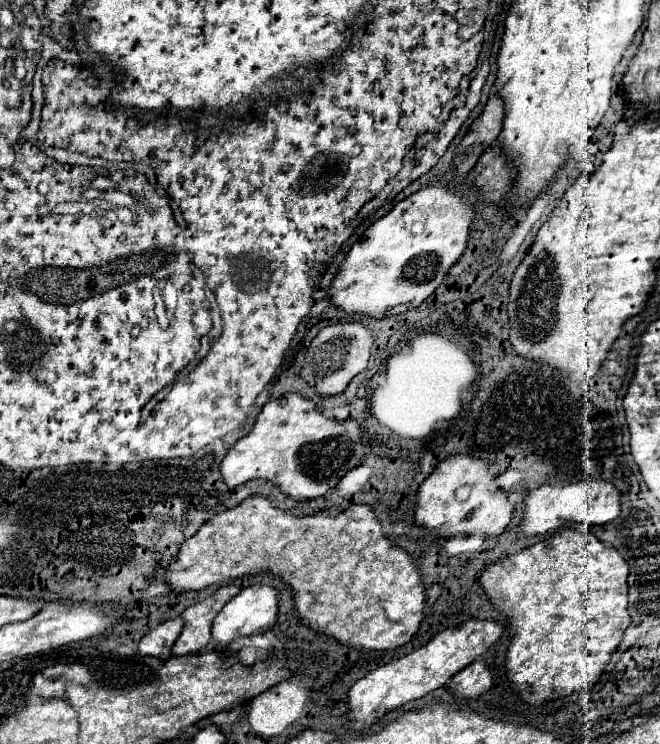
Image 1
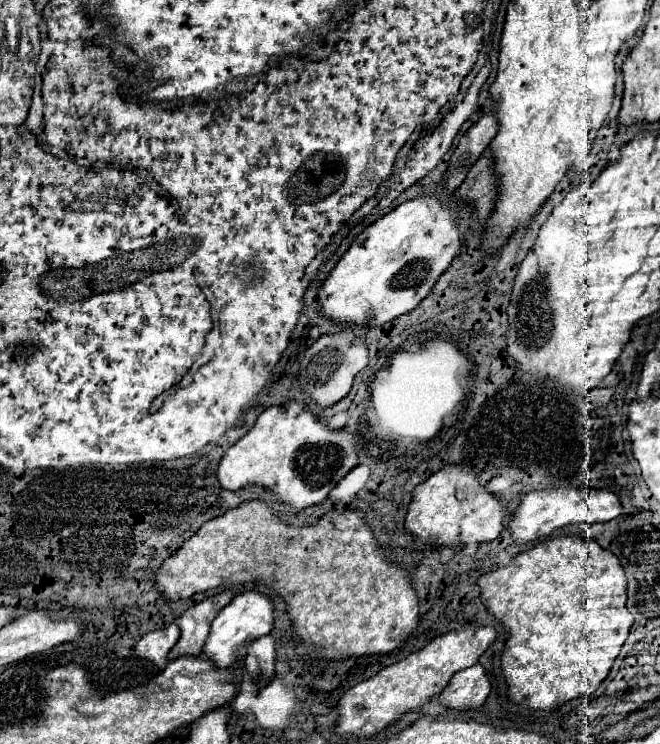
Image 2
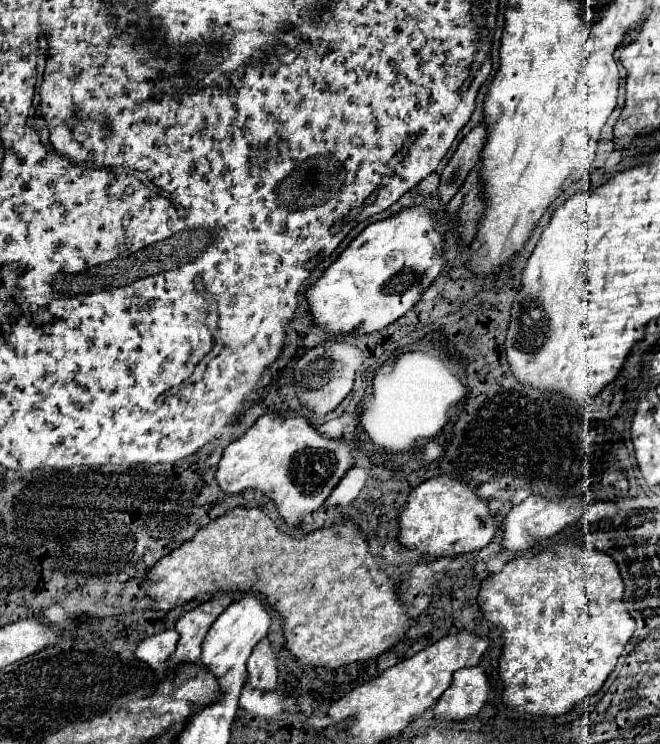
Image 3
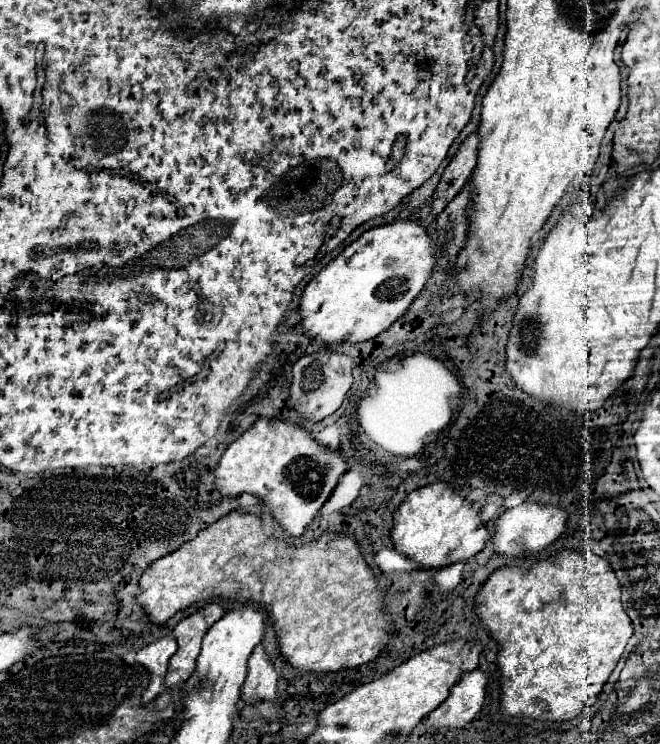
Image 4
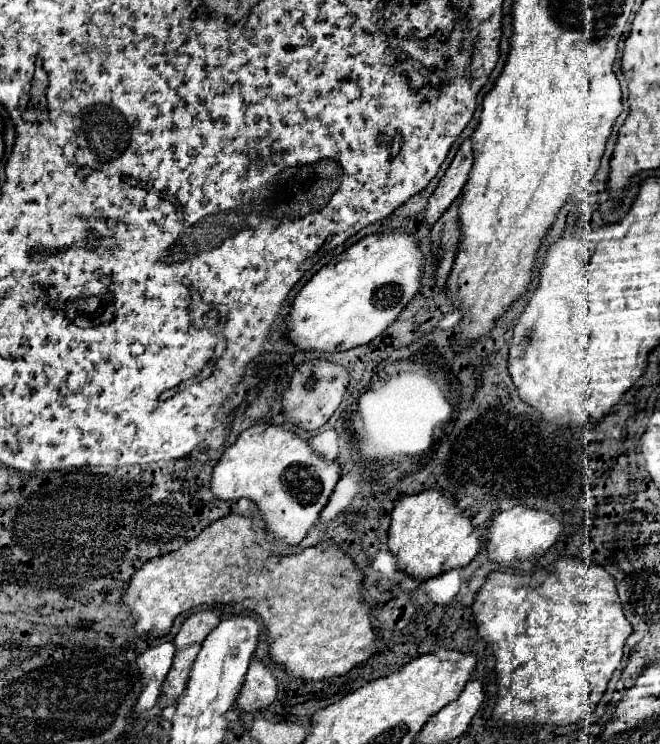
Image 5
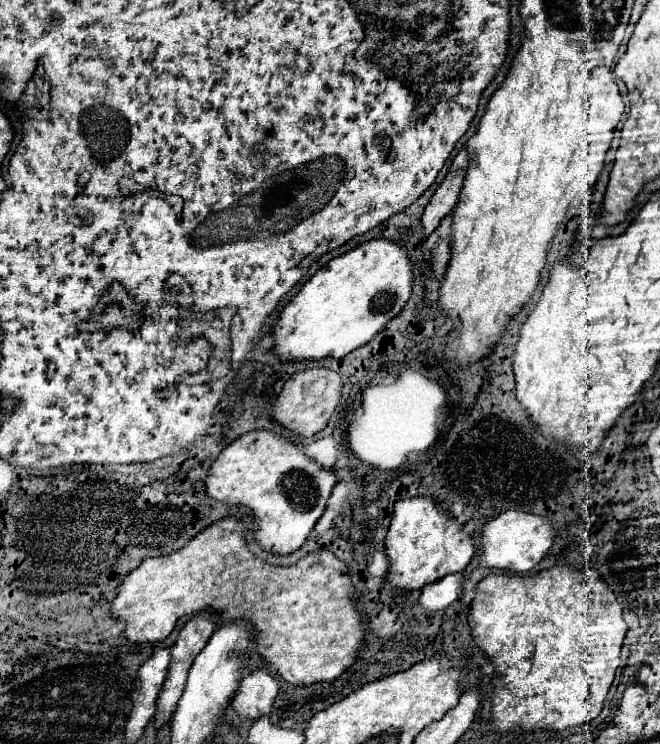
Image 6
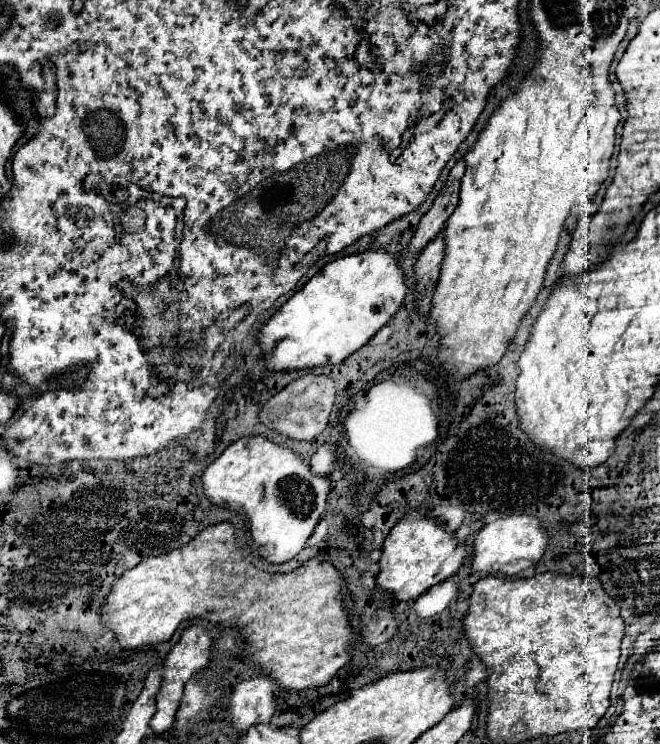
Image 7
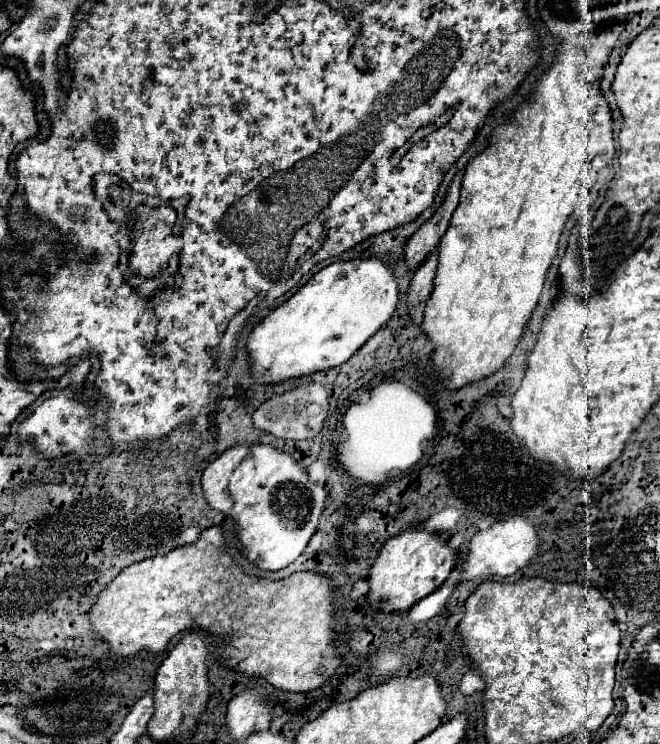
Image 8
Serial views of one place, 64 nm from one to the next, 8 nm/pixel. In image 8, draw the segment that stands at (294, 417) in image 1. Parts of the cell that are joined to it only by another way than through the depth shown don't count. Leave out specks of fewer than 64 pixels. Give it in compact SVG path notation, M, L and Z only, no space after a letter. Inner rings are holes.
M266 444L232 446L202 474L206 502L232 518L238 530L238 550L264 572L292 564L316 532L326 502L326 486L314 484L290 454Z

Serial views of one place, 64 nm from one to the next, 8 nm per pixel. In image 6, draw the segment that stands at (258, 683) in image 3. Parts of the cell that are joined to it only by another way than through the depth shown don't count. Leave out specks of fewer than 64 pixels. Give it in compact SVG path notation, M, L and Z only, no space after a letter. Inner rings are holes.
M256 670L240 682L240 688L232 698L232 708L244 720L258 720L262 716L270 716L276 694L278 684L274 676L268 676L264 670Z

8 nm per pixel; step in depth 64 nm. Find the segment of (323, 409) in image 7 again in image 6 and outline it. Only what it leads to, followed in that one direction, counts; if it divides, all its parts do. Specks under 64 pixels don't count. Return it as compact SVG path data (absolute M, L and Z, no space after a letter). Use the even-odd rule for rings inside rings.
M312 368L312 370L298 372L284 384L280 396L272 404L272 418L278 424L282 424L284 428L288 428L304 438L310 438L326 428L326 424L340 400L340 392L342 392L342 380L340 380L338 372L326 370L326 368Z

